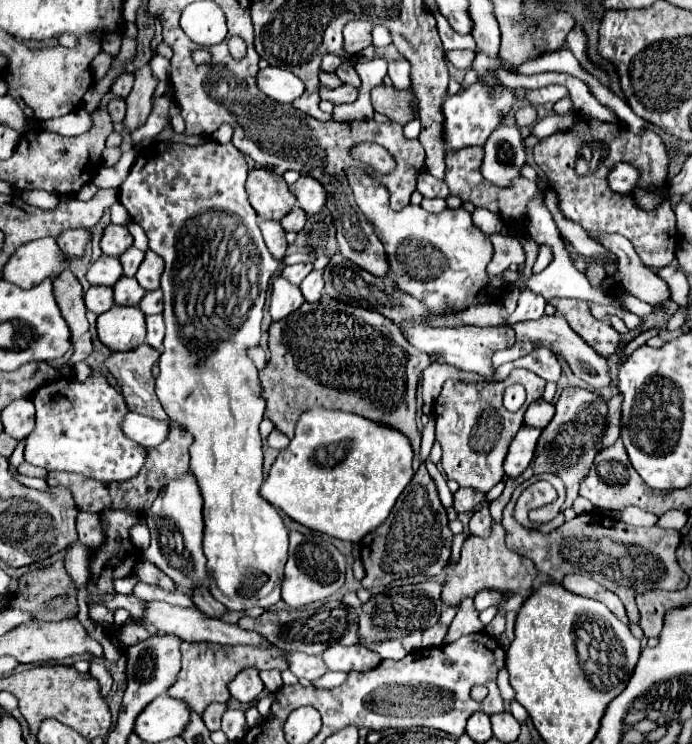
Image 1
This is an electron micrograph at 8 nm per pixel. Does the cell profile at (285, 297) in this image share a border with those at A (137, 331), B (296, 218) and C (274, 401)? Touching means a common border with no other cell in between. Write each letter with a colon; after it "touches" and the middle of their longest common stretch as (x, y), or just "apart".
A: apart
B: apart
C: touches (290, 313)

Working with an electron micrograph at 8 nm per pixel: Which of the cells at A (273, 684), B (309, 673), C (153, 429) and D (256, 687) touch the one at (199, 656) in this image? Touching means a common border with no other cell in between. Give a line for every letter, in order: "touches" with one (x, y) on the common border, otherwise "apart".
A: touches (271, 669)
B: touches (287, 659)
C: apart
D: touches (240, 673)

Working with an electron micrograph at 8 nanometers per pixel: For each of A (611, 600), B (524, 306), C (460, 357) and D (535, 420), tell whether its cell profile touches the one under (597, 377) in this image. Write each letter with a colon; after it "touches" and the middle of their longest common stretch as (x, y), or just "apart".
A: apart
B: touches (527, 320)
C: touches (514, 334)
D: apart

